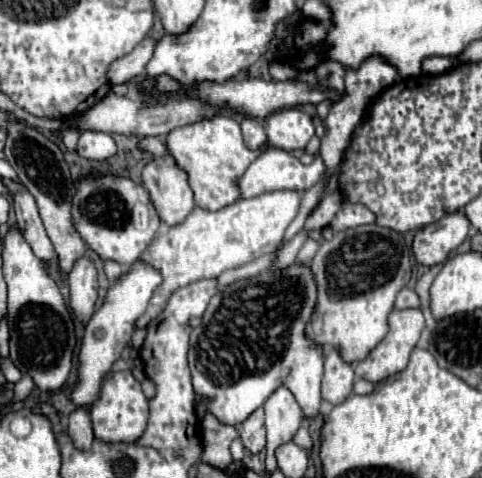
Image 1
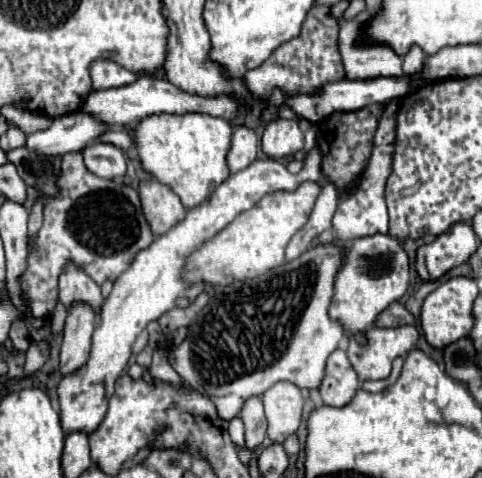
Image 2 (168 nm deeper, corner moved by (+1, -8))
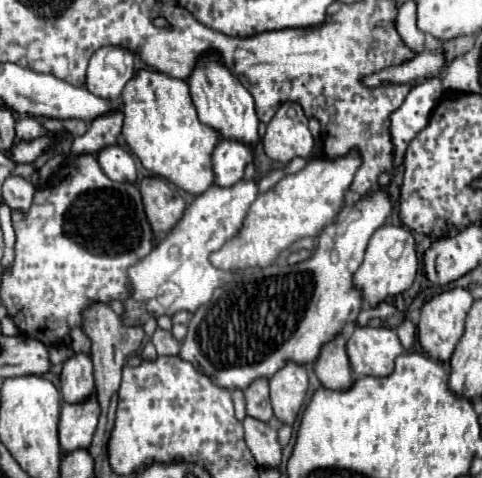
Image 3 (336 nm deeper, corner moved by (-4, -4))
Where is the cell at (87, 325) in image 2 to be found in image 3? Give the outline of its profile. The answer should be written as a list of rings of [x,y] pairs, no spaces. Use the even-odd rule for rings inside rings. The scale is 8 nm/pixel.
[[[78,352],[64,362],[60,374],[60,392],[66,402],[82,402],[94,390],[94,366],[90,354]]]

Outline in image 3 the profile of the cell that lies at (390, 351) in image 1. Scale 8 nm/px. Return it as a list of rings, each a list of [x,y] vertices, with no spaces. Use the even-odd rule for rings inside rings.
[[[356,326],[346,344],[352,372],[356,376],[390,376],[394,360],[404,352],[390,328]]]

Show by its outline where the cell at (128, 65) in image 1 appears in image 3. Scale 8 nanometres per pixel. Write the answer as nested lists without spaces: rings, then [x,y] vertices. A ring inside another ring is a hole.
[[[104,46],[94,52],[88,64],[86,88],[96,96],[118,100],[128,80],[136,74],[134,56],[116,46]]]

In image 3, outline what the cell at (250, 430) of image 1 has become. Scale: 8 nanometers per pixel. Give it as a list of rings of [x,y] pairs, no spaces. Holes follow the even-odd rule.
[[[260,378],[254,380],[246,390],[246,414],[254,416],[256,420],[270,422],[272,418],[272,408],[270,408],[270,398],[268,398],[268,380]]]

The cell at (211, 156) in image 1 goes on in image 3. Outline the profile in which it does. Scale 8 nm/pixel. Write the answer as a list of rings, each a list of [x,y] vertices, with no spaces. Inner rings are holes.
[[[140,70],[130,80],[130,84],[126,84],[122,102],[122,136],[146,170],[174,182],[180,190],[194,196],[206,192],[214,184],[212,152],[218,146],[220,132],[198,120],[196,106],[184,80],[176,80],[160,72]]]

